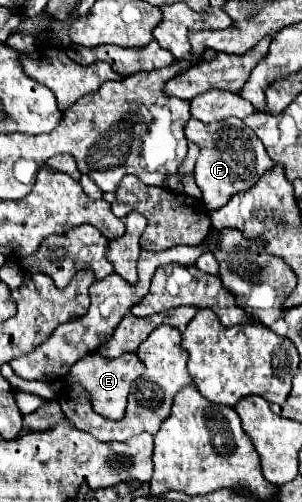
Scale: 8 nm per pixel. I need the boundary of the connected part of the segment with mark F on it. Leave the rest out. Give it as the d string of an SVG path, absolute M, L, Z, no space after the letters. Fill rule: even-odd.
M191 118L185 126L185 136L189 142L201 146L201 154L195 164L195 182L203 192L203 204L209 212L223 208L231 196L249 190L261 178L261 174L273 166L263 142L239 118L227 118L213 124Z

